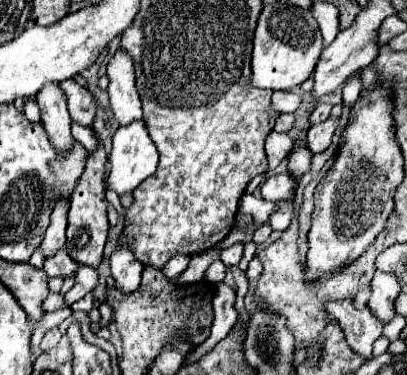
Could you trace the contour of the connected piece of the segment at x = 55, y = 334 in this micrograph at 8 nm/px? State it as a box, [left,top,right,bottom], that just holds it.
[40,329,60,351]

